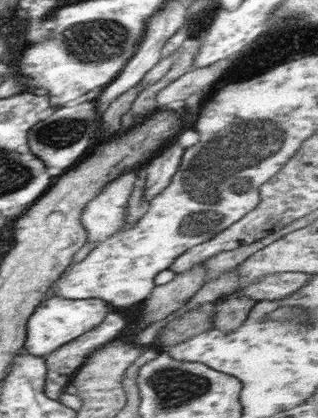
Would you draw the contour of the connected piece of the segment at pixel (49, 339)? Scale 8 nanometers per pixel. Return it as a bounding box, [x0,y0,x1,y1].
[25,295,114,358]

